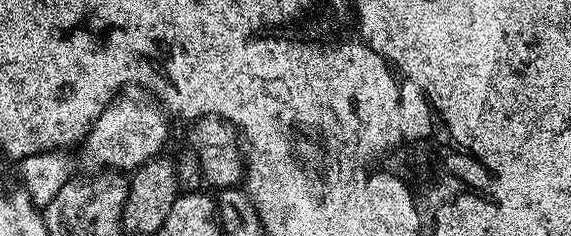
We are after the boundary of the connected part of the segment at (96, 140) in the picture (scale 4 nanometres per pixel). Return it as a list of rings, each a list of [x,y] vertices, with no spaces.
[[[123,93],[116,97],[103,110],[97,122],[91,124],[91,130],[88,131],[81,145],[81,148],[83,147],[83,167],[87,170],[84,172],[98,173],[104,169],[110,169],[131,173],[143,163],[148,163],[151,159],[156,158],[162,152],[159,150],[166,145],[167,134],[171,131],[170,125],[167,124],[168,112],[150,94],[147,94],[148,96],[127,94],[131,93]]]

